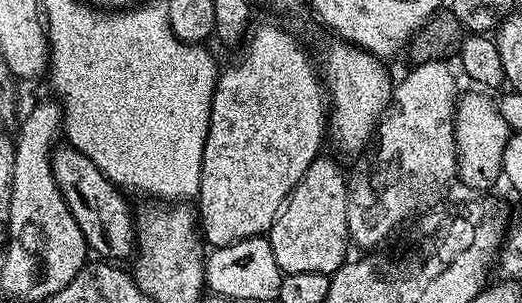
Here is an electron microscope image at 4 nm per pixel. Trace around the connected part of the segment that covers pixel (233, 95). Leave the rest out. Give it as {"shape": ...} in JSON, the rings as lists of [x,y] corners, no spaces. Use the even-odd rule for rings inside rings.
{"shape":[[[256,22],[238,52],[239,60],[225,66],[215,83],[209,113],[209,133],[201,161],[197,222],[208,248],[233,245],[254,235],[266,236],[291,191],[305,177],[305,169],[320,158],[329,127],[329,96],[320,72],[311,64],[303,43],[279,23]]]}

